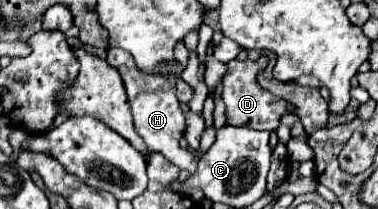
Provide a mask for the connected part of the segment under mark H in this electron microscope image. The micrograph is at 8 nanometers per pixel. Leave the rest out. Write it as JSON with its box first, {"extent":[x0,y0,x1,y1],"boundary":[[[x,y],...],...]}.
{"extent":[105,48,197,174],"boundary":[[[109,48],[105,60],[111,66],[121,68],[121,78],[123,78],[123,84],[127,90],[131,112],[133,112],[133,124],[135,124],[137,134],[145,140],[149,152],[161,152],[169,162],[173,162],[175,166],[185,168],[185,170],[189,170],[189,174],[193,174],[197,168],[195,166],[197,160],[193,158],[193,154],[189,150],[183,150],[179,146],[179,140],[185,130],[185,116],[181,112],[179,100],[175,98],[175,82],[177,82],[177,78],[181,78],[181,72],[185,68],[175,60],[171,64],[173,74],[171,74],[171,70],[167,72],[165,62],[161,62],[155,72],[143,72],[141,68],[137,68],[135,60],[125,50],[119,50],[119,48]]]}

